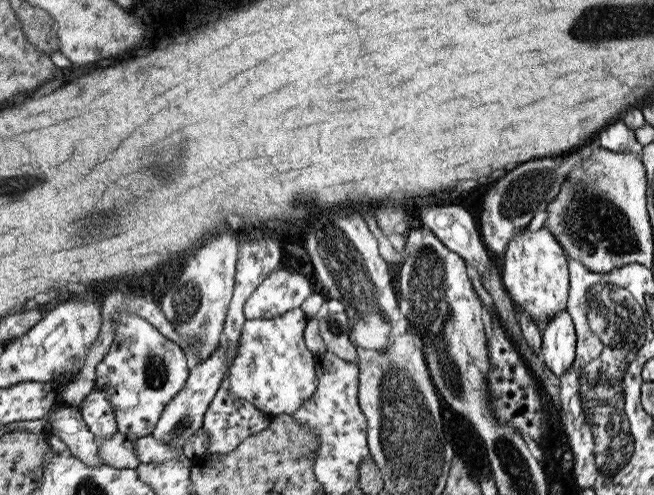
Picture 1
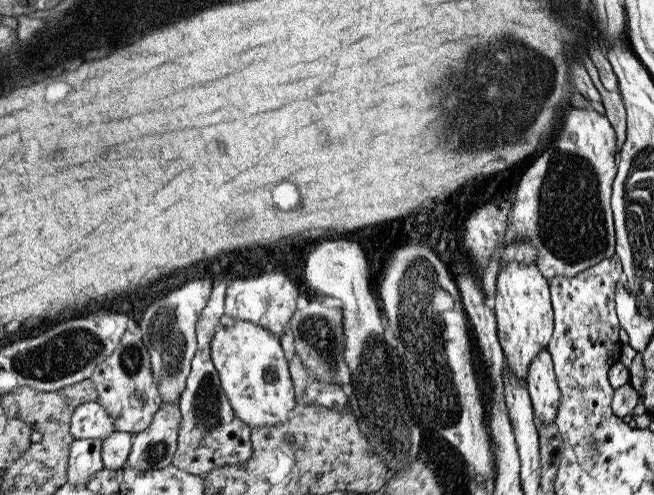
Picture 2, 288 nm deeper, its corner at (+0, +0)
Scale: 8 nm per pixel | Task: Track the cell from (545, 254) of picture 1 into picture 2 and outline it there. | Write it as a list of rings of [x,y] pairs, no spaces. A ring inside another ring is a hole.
[[[537,260],[531,264],[509,262],[497,274],[497,292],[495,292],[495,320],[497,320],[497,342],[507,360],[511,372],[517,378],[525,378],[531,362],[539,356],[541,350],[547,350],[547,344],[555,332],[555,310],[551,302],[551,288],[547,276],[539,272]]]

